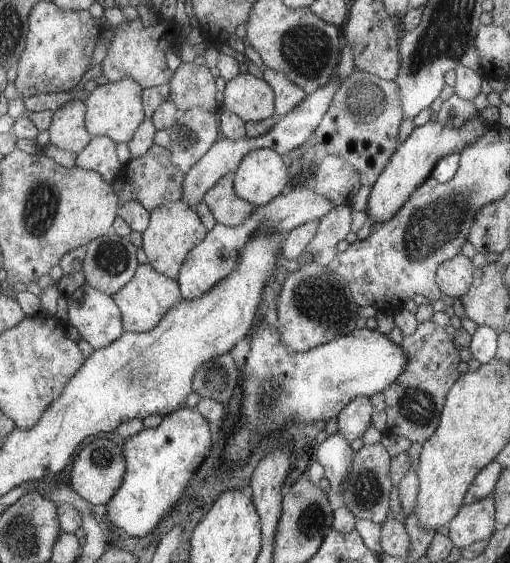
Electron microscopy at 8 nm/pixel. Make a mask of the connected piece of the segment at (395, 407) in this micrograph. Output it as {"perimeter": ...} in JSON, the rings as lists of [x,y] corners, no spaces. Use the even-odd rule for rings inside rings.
{"perimeter":[[[433,321],[419,323],[416,331],[404,336],[400,345],[408,363],[400,377],[382,391],[386,400],[386,432],[406,437],[411,443],[423,444],[437,431],[449,389],[461,375],[458,365],[462,359],[460,353],[454,349],[446,329],[438,327]]]}

